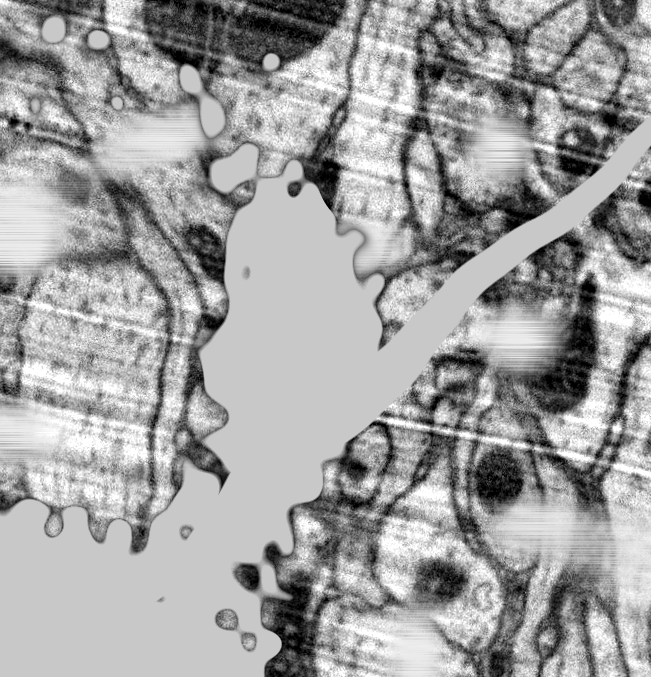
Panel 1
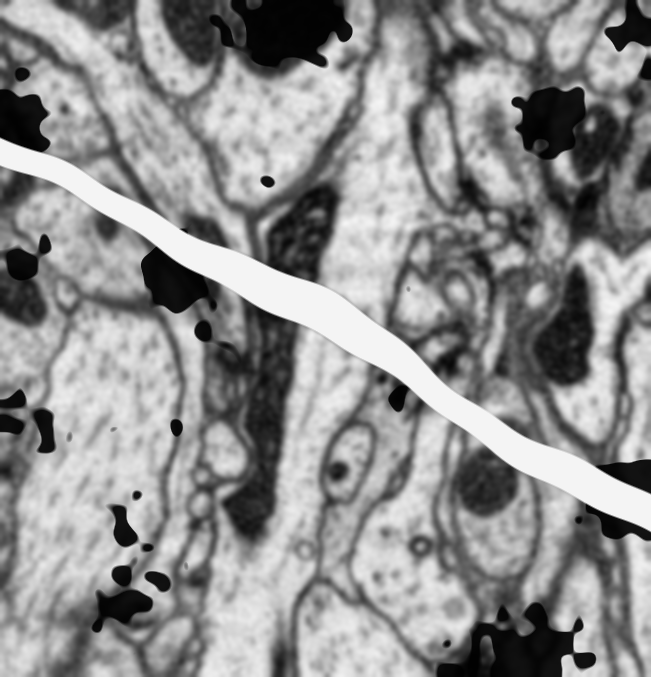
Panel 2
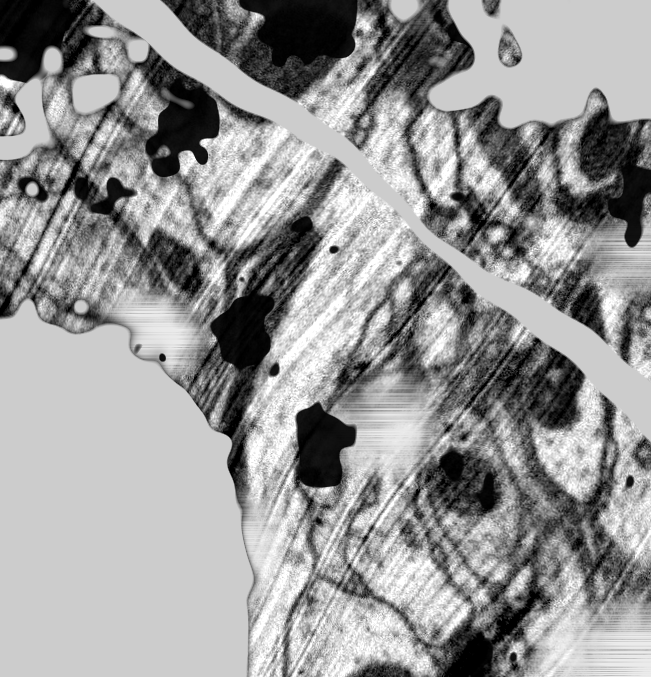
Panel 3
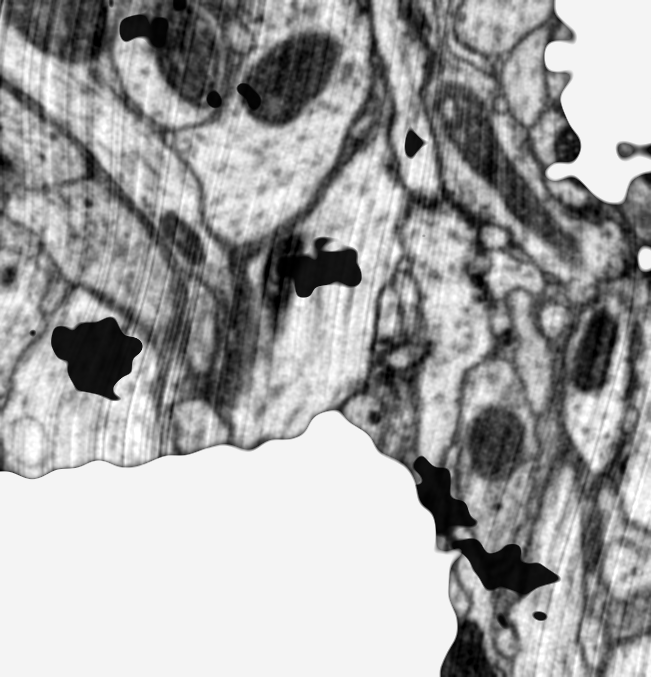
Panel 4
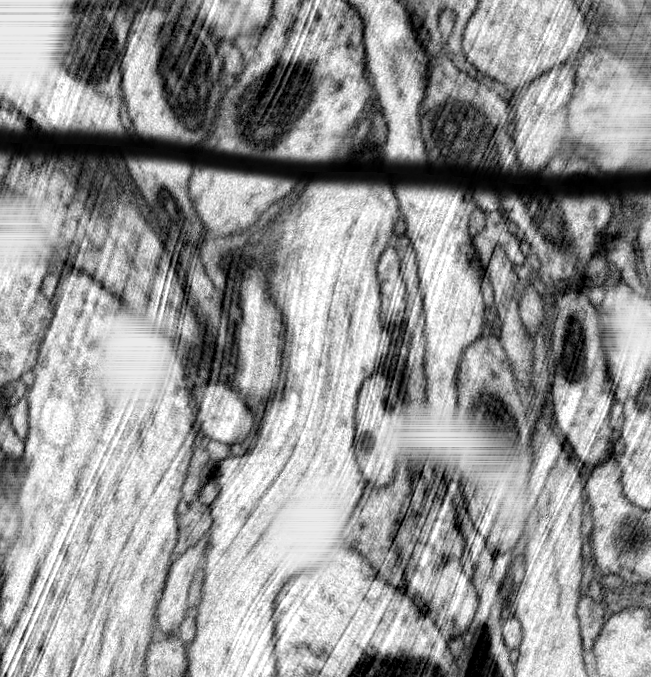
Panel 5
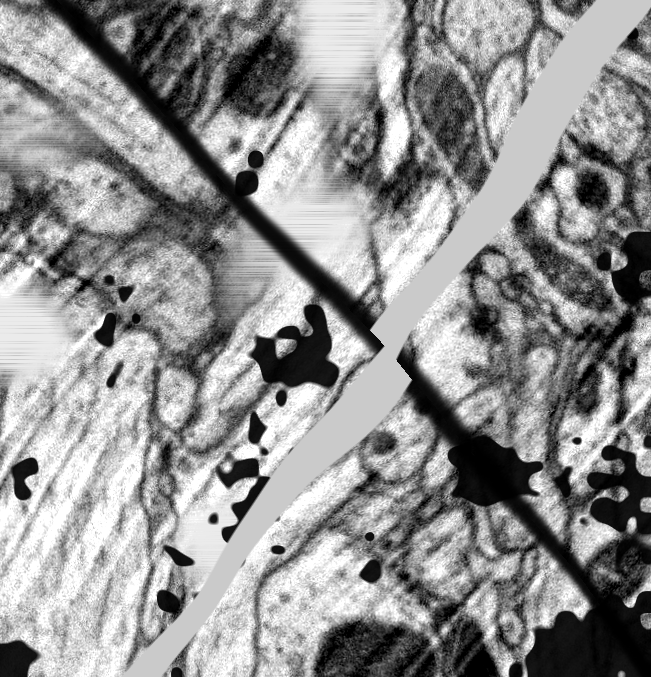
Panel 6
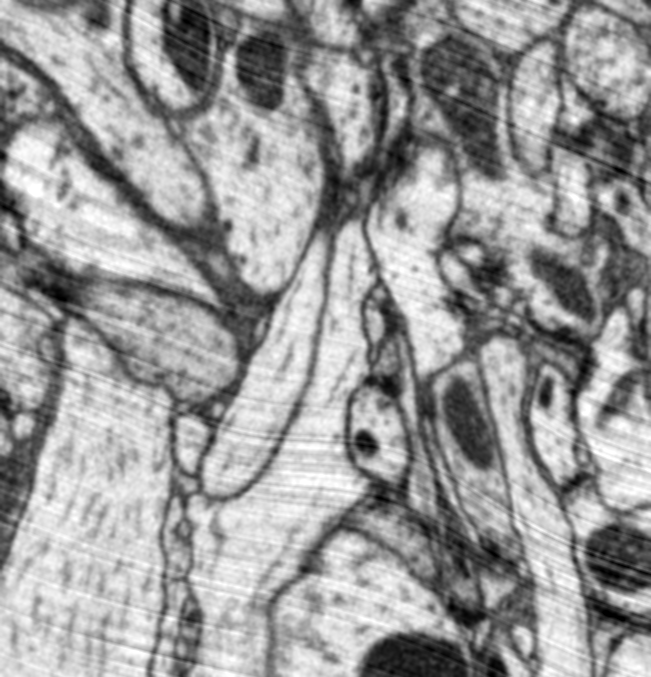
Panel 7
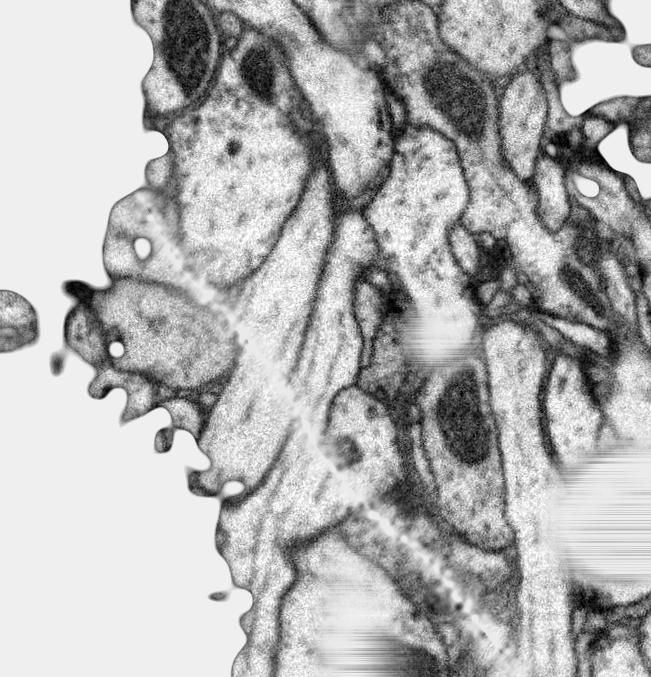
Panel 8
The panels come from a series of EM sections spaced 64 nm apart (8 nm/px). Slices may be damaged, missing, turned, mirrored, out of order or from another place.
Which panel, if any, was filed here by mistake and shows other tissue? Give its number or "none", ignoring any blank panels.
none

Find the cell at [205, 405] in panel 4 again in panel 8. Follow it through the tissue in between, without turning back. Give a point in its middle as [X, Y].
[183, 419]

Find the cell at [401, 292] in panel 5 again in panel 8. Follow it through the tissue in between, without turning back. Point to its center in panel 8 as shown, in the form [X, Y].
[367, 305]

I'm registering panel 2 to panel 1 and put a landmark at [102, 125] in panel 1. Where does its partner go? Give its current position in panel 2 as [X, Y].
[132, 126]

